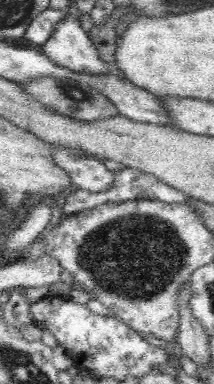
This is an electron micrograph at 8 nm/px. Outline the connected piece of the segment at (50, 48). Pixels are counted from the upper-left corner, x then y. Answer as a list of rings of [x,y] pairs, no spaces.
[[[66,19],[43,44],[43,54],[58,67],[79,75],[108,75],[112,67],[98,55],[98,48],[87,32],[76,19]]]

